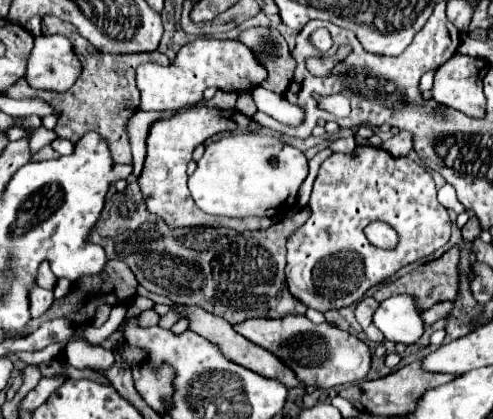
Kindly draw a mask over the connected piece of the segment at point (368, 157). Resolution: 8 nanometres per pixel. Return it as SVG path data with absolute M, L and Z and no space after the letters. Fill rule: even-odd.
M358 145L354 153L330 155L318 171L314 189L310 195L310 219L288 239L288 265L286 283L290 293L310 309L328 311L354 305L360 301L376 283L392 277L400 267L436 251L450 239L450 217L448 211L436 199L436 185L432 175L410 157L392 157L380 147ZM370 221L384 221L398 231L400 243L396 249L386 251L374 247L366 235L364 227Z

